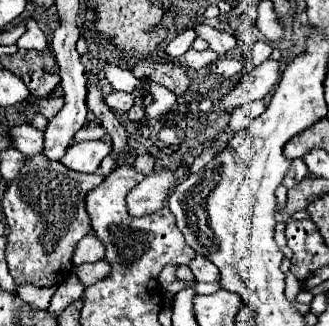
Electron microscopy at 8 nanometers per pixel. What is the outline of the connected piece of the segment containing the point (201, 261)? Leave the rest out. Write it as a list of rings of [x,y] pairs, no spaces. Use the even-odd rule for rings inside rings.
[[[196,256],[190,262],[190,270],[192,270],[196,282],[216,282],[218,280],[218,268],[204,256]]]

